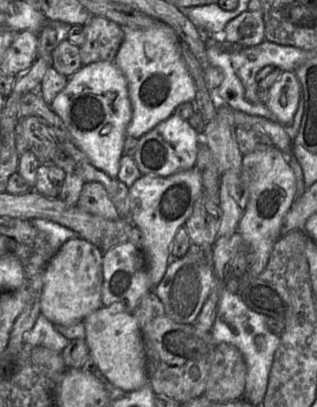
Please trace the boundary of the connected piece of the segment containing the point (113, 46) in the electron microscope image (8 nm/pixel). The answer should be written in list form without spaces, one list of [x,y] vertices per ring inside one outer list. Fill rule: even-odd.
[[[92,16],[83,26],[85,42],[81,46],[82,64],[115,61],[124,39],[123,28],[103,16]]]

